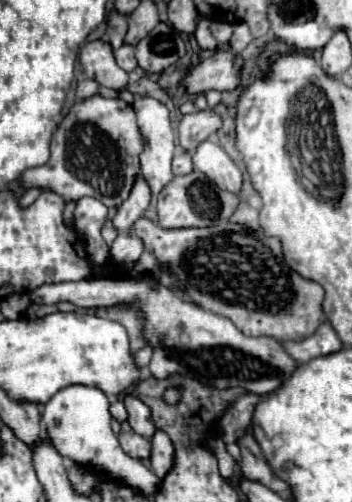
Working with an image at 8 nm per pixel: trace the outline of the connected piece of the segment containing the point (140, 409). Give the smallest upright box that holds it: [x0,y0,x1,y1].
[124,395,156,437]

